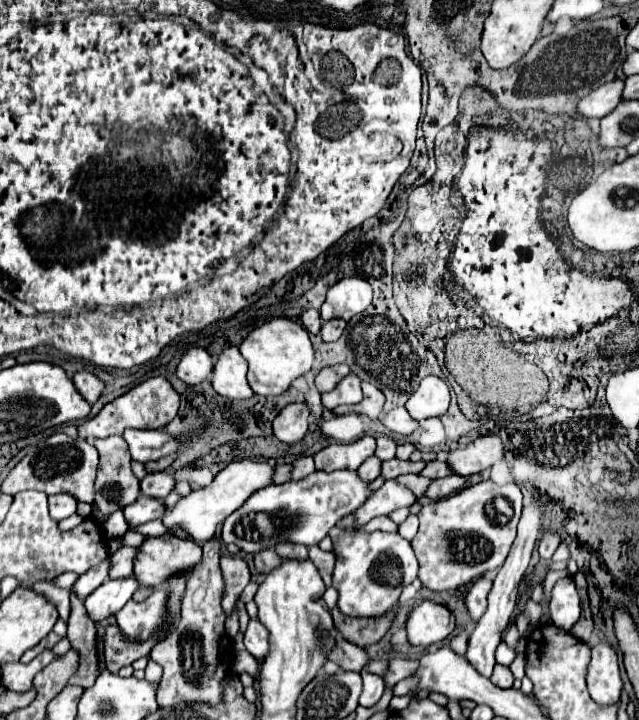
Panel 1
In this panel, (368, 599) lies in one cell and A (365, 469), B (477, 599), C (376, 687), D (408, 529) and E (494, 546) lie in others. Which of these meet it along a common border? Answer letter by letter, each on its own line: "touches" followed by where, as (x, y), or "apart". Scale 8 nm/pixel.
A: apart
B: apart
C: apart
D: touches (403, 537)
E: touches (415, 556)

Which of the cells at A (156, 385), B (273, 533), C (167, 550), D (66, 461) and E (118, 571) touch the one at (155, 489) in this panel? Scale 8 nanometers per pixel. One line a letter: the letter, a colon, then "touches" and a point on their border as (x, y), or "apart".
A: apart
B: apart
C: apart
D: apart
E: apart

